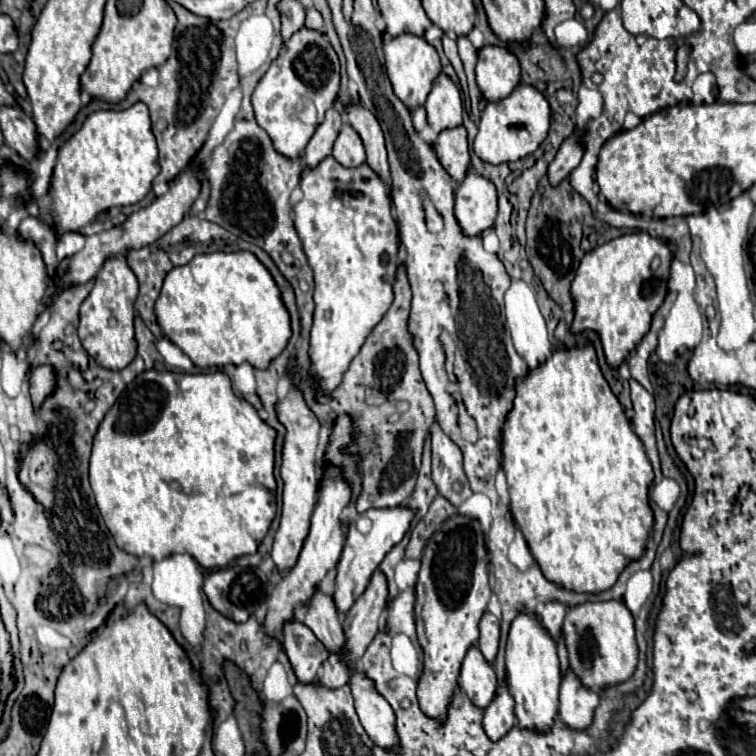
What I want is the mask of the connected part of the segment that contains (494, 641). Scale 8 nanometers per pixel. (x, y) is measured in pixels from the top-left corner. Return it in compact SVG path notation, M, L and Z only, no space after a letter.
M486 611L482 615L482 621L480 621L478 649L482 651L482 655L490 663L494 663L494 657L496 657L496 651L498 651L498 639L500 639L500 621L490 611Z

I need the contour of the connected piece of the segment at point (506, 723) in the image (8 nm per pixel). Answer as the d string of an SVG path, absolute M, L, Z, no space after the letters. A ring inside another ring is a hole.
M506 683L498 685L494 701L484 711L484 731L492 741L498 741L516 723L514 697Z

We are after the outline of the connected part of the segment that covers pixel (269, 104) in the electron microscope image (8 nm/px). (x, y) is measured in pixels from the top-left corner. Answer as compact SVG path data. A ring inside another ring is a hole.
M302 27L298 33L294 33L294 37L290 37L284 45L286 49L280 51L278 59L272 61L272 65L256 85L256 91L252 95L252 107L258 125L266 129L276 151L286 157L296 157L304 153L304 147L310 141L316 125L304 125L300 119L294 117L294 113L302 109L302 99L306 97L314 103L318 123L322 123L326 109L330 109L334 97L338 97L340 63L328 37L308 27Z

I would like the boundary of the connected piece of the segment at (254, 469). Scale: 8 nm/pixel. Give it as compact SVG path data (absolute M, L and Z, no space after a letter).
M150 369L146 373L140 373L132 383L126 385L126 389L120 393L118 401L112 405L112 409L106 413L104 421L98 427L98 433L94 437L92 457L90 457L90 485L96 495L98 509L106 521L108 531L112 533L116 545L136 557L152 557L154 561L160 561L172 553L188 553L192 555L202 567L218 569L226 567L232 559L248 553L256 553L258 543L268 533L270 523L276 515L276 501L274 501L274 437L276 431L266 425L256 409L246 401L234 395L232 383L226 373L172 373L172 371L156 371Z

